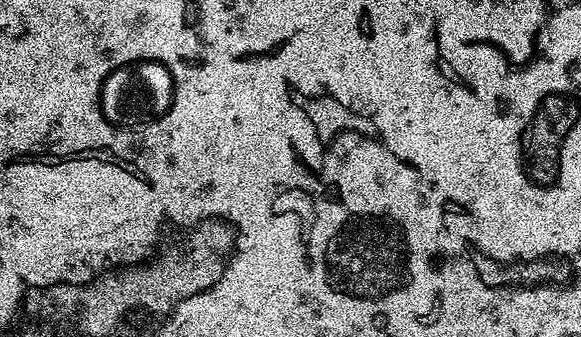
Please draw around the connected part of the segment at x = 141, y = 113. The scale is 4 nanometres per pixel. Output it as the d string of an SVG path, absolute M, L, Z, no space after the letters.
M160 56L117 58L115 68L107 68L103 80L99 80L99 88L95 88L95 112L99 112L99 120L103 120L111 132L143 132L143 128L151 128L171 116L175 96L179 96L179 80L175 80L175 68L171 68L168 60Z

